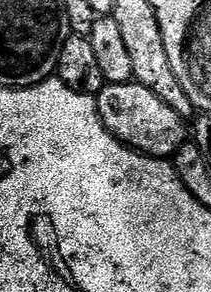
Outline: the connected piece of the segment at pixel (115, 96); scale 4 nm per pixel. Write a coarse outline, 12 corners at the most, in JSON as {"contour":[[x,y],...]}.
{"contour":[[106,83],[95,97],[119,143],[168,160],[187,121],[147,85]]}

